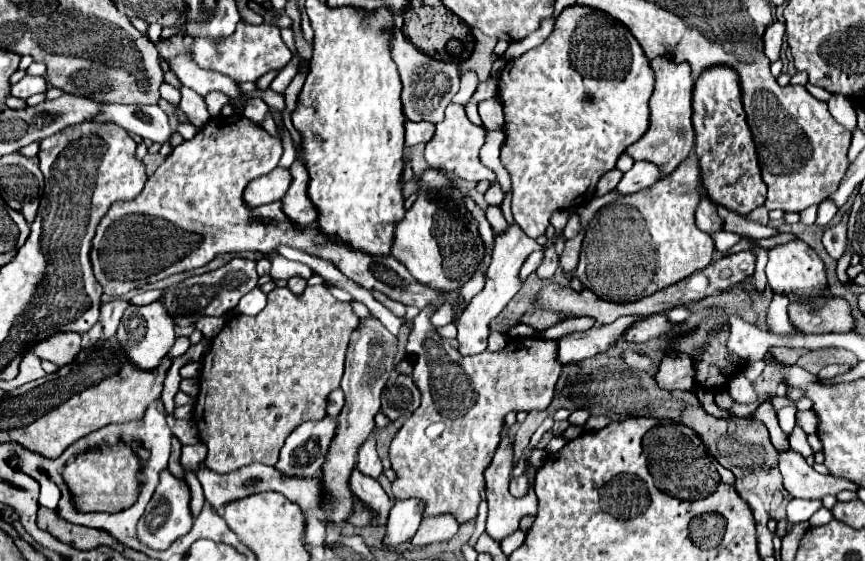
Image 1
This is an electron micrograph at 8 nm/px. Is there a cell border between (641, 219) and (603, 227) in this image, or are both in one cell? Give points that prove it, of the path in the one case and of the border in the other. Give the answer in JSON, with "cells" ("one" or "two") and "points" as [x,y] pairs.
{"cells":"one","points":[[623,234]]}

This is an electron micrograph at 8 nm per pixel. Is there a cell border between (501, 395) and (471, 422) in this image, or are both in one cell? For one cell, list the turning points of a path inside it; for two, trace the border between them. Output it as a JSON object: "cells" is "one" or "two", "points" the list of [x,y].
{"cells":"one","points":[[502,401],[471,413]]}

